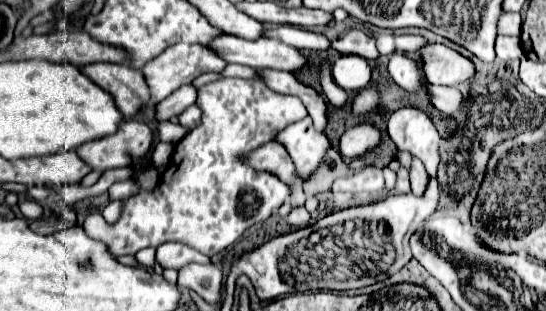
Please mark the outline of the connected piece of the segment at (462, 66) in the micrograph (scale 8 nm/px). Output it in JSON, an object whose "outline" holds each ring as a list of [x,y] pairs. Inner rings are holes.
{"outline":[[[427,44],[421,52],[427,82],[441,86],[457,86],[473,78],[475,64],[445,44]]]}

